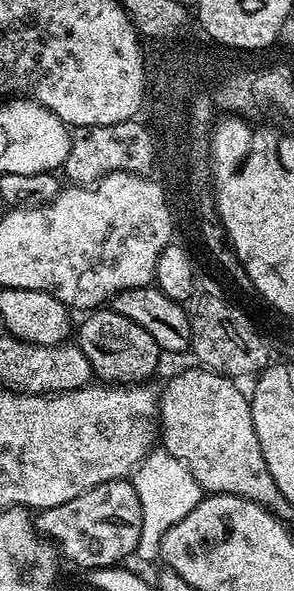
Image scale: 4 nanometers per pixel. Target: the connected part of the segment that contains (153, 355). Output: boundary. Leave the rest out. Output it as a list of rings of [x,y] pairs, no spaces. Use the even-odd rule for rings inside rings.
[[[93,309],[86,315],[89,316],[82,321],[81,328],[76,328],[75,342],[83,349],[83,357],[91,361],[94,376],[105,385],[141,385],[149,381],[163,358],[155,337],[112,309]]]

